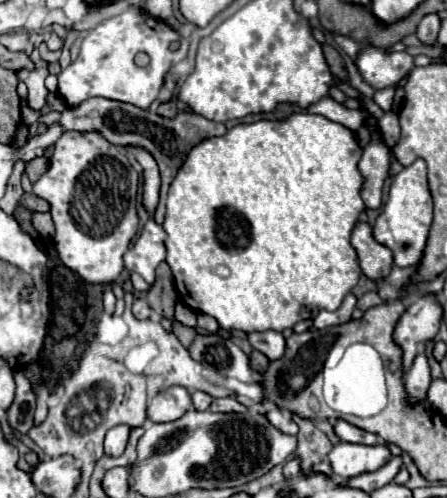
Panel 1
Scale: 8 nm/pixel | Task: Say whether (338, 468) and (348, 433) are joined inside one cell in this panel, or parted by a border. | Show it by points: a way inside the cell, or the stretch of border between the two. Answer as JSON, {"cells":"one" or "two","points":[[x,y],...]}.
{"cells":"two","points":[[341,441],[366,445],[375,445],[381,442]]}

